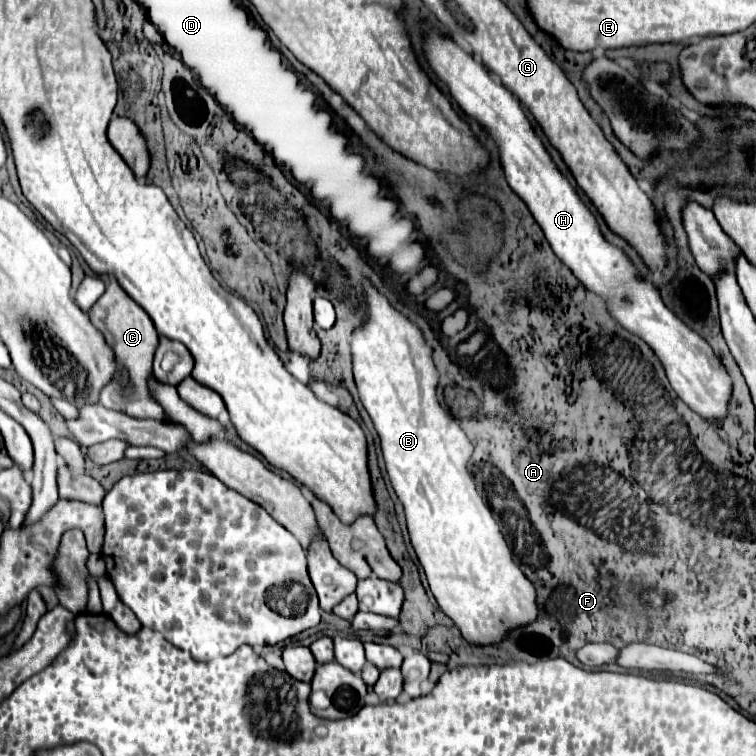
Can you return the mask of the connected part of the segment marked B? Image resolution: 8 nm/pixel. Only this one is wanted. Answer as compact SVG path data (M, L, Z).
M363 280L363 286L365 286L365 306L367 306L367 316L363 322L359 322L355 334L353 334L353 340L351 340L351 346L353 346L353 376L355 376L355 382L357 382L357 390L359 390L359 396L361 396L361 402L365 406L365 410L369 412L373 424L375 424L375 430L381 438L381 450L383 450L383 456L385 456L385 464L387 464L387 472L389 472L389 478L391 478L391 486L395 488L399 500L403 502L405 506L405 516L407 516L407 528L409 528L409 536L411 536L411 544L417 552L417 558L425 570L425 576L427 576L427 582L429 582L429 588L439 604L439 608L453 620L453 624L459 628L459 632L463 634L463 638L473 644L473 646L489 646L489 644L501 644L501 640L505 640L505 636L515 630L515 628L521 628L521 626L527 626L531 622L537 620L537 592L535 592L535 586L527 580L527 576L519 570L519 566L513 562L513 556L511 556L511 550L501 534L501 528L497 524L497 520L493 518L493 512L491 508L487 506L487 502L481 498L481 494L477 492L477 486L475 486L475 480L473 480L473 474L469 470L469 458L473 454L473 444L469 442L469 438L465 436L465 432L459 428L457 420L451 418L449 410L445 406L439 404L437 400L437 368L433 366L433 358L431 358L431 348L427 348L425 340L423 340L423 334L421 330L409 320L405 318L401 312L397 312L383 294L379 294L369 280Z

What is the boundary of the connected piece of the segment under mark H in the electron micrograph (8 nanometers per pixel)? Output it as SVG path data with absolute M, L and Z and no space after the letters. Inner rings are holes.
M427 26L425 54L437 76L447 82L449 92L461 110L473 116L497 140L507 182L543 228L553 252L573 270L587 290L607 300L611 314L621 322L621 326L643 338L655 350L665 366L671 388L693 412L715 422L727 416L733 384L725 366L713 354L711 346L661 302L659 292L645 280L637 278L629 258L603 238L595 216L579 200L575 188L557 170L541 140L533 132L519 100L503 84L495 84L479 60L431 26Z

